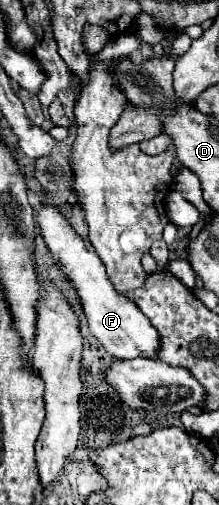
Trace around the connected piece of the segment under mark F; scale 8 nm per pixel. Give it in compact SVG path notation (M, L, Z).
M42 204L38 210L38 224L42 228L42 236L46 246L50 248L52 256L62 264L64 274L70 278L78 296L82 300L84 314L88 318L90 332L98 338L98 342L116 358L132 360L132 358L158 358L160 350L160 336L158 330L150 324L150 320L140 312L140 308L124 294L118 294L108 280L104 262L98 254L86 250L84 240L74 232L74 228L66 222L66 218L56 212L52 204Z

